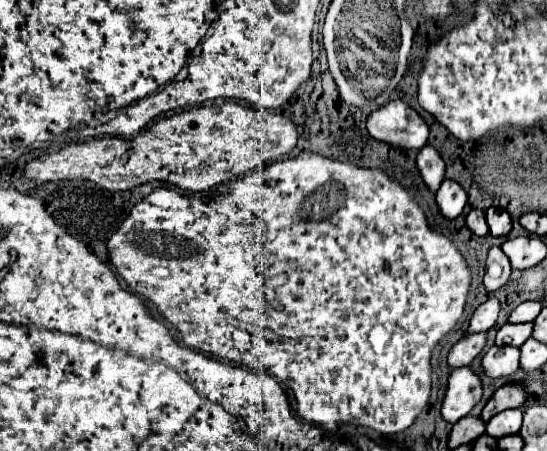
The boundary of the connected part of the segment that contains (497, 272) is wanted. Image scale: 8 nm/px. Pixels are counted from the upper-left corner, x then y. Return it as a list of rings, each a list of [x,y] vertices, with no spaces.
[[[493,246],[487,256],[487,268],[485,268],[485,278],[483,284],[487,290],[497,290],[507,284],[511,276],[511,266],[509,258],[505,258],[505,252],[499,246]]]

